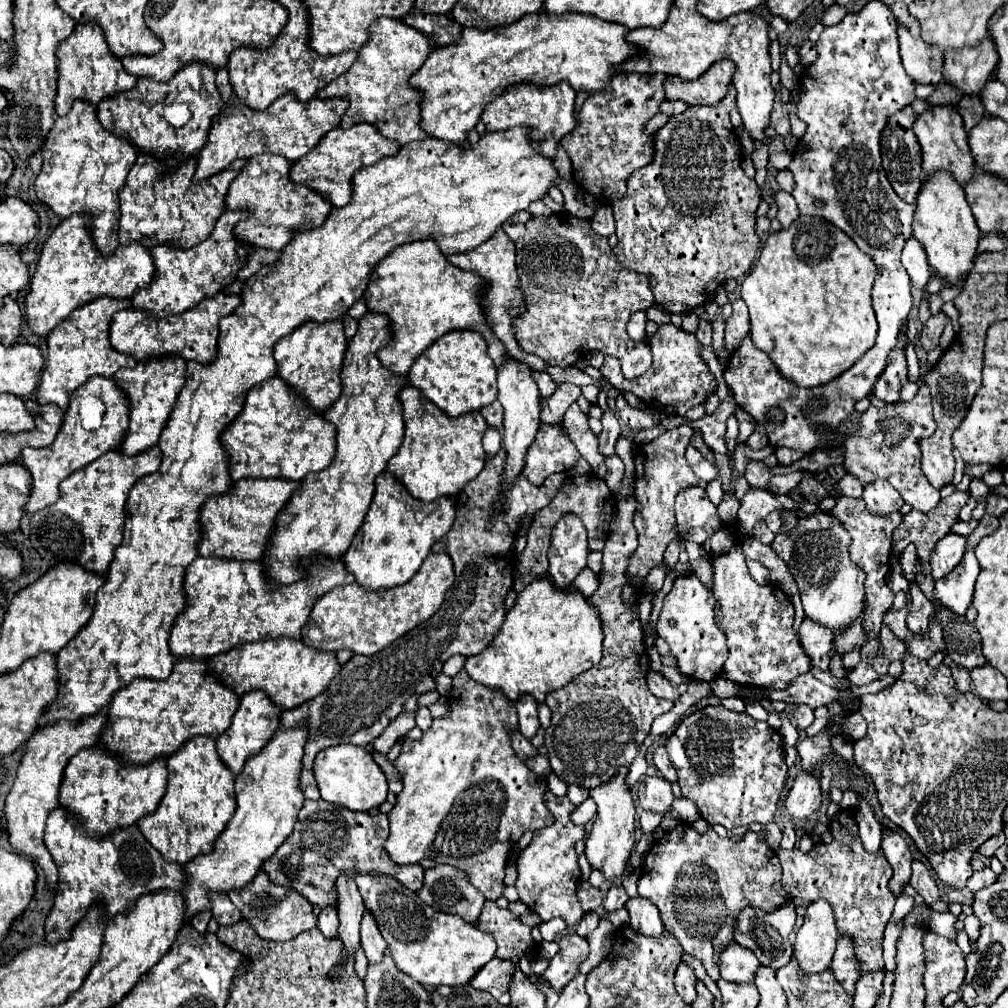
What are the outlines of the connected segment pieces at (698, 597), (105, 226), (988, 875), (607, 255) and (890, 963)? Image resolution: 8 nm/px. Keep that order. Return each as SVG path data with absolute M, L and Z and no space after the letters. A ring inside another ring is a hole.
M693 573L677 577L673 589L667 593L663 601L663 609L659 613L659 621L655 627L657 635L669 643L671 653L677 659L679 671L697 681L717 679L723 671L723 663L727 661L727 643L723 631L715 623L713 605L715 605L713 593L707 591L701 585L701 581L693 577ZM671 619L675 619L673 627L669 623Z
M75 101L67 117L55 119L51 133L43 145L43 165L35 179L35 195L57 217L67 219L73 213L91 217L91 235L97 251L109 257L117 249L115 217L119 217L119 189L137 159L137 149L107 133L97 119L97 107L87 101Z
M985 867L983 871L975 871L975 873L969 877L969 881L967 881L965 887L967 887L971 893L975 893L975 891L991 885L993 881L997 881L997 875L995 875L989 867Z
M559 213L549 217L531 217L525 225L503 223L501 229L517 247L517 269L525 281L521 283L521 289L525 293L527 311L515 323L517 341L523 347L523 351L533 353L541 357L545 363L559 367L575 365L581 357L587 357L587 353L603 351L605 355L619 359L623 375L627 379L639 377L651 367L651 351L647 349L647 343L629 339L625 331L631 313L647 309L655 301L649 279L643 273L623 267L617 261L607 237L597 235L591 229L589 219Z
M901 921L889 923L884 932L883 958L886 971L895 971L895 945L897 945L897 939L899 939L899 929L901 929Z

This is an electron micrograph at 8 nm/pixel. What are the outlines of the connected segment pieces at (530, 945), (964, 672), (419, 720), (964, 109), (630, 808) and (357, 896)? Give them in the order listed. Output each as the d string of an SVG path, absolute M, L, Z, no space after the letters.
M487 901L477 927L491 933L497 941L497 957L519 961L521 957L533 959L531 951L535 951L537 943L531 937L531 927L523 925L519 917L515 917L509 909L499 909L495 901Z
M953 667L953 679L955 679L959 691L971 691L971 677L969 677L969 669Z
M419 707L417 711L415 711L415 723L417 723L417 727L421 729L421 731L425 731L429 725L431 725L431 713L429 713L429 709L427 707Z
M977 93L977 95L965 95L965 97L959 101L957 107L959 107L959 113L963 115L965 131L971 131L971 127L977 125L977 123L985 117L985 109L983 109L983 103L981 103L979 93Z
M627 767L617 769L617 773L603 785L589 789L591 799L597 803L597 815L593 829L585 843L585 855L593 867L599 867L605 873L605 879L617 879L625 873L627 859L635 845L635 803L631 797L631 787L627 785Z
M339 875L337 887L337 911L339 911L339 939L345 945L345 957L355 955L359 941L359 921L363 915L363 897L351 875Z

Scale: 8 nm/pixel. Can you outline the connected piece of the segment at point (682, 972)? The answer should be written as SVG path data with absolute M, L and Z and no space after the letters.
M681 963L675 973L675 987L677 987L677 993L685 1001L695 999L695 983L697 983L697 979L693 975L693 969L687 963Z

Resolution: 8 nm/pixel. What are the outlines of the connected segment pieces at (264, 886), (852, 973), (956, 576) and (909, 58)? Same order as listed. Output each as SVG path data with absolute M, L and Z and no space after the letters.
M259 871L259 875L243 889L235 889L235 893L229 893L229 899L239 909L241 917L251 923L253 931L267 941L291 941L299 933L317 927L317 917L313 915L311 903L301 893L295 893L295 889L271 883L263 871Z
M839 935L831 969L833 969L835 977L839 977L839 983L843 985L843 989L847 989L847 993L853 993L855 983L861 977L861 969L859 969L859 961L855 957L855 947L853 947L853 941L849 935Z
M967 549L961 563L951 573L935 581L933 603L949 607L957 615L965 615L967 607L973 601L973 587L977 575L979 575L979 563L975 561L973 549Z
M899 25L899 53L905 71L913 81L923 85L935 85L943 79L943 51L937 45L929 45L923 39L913 37L905 27Z

